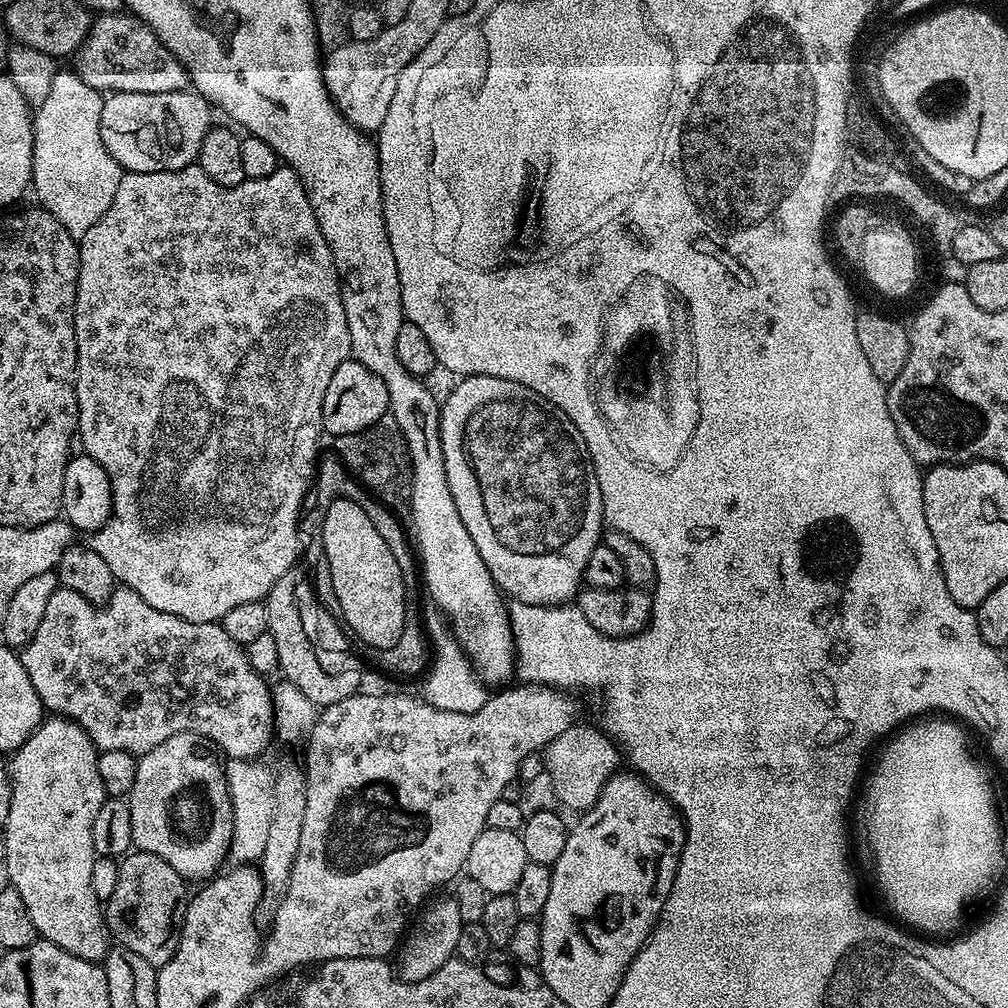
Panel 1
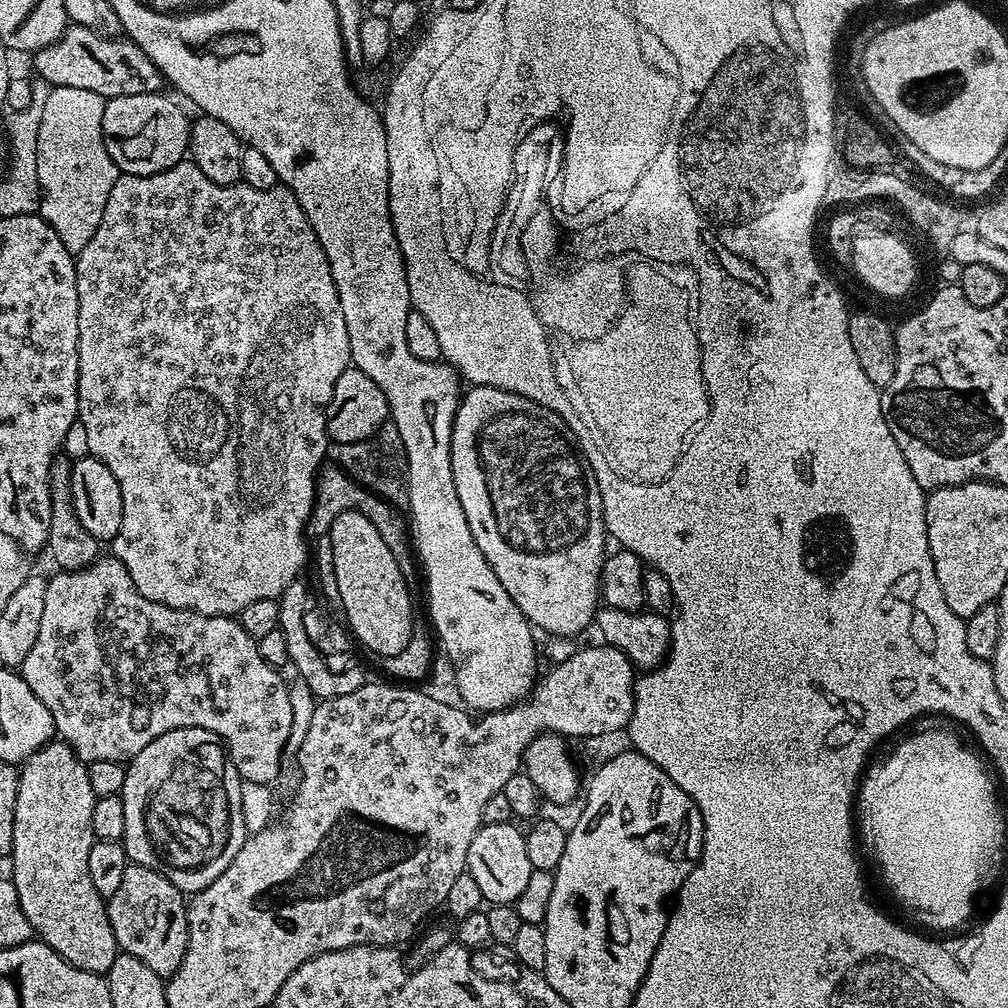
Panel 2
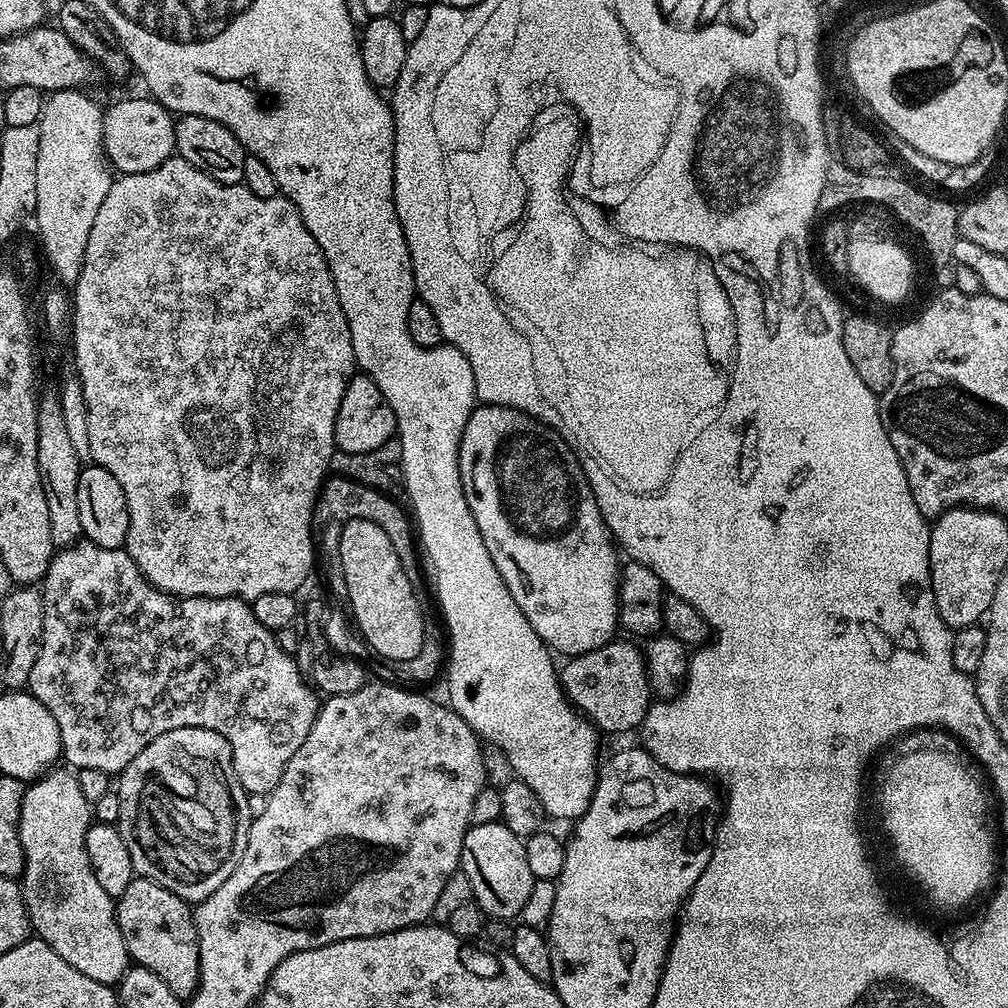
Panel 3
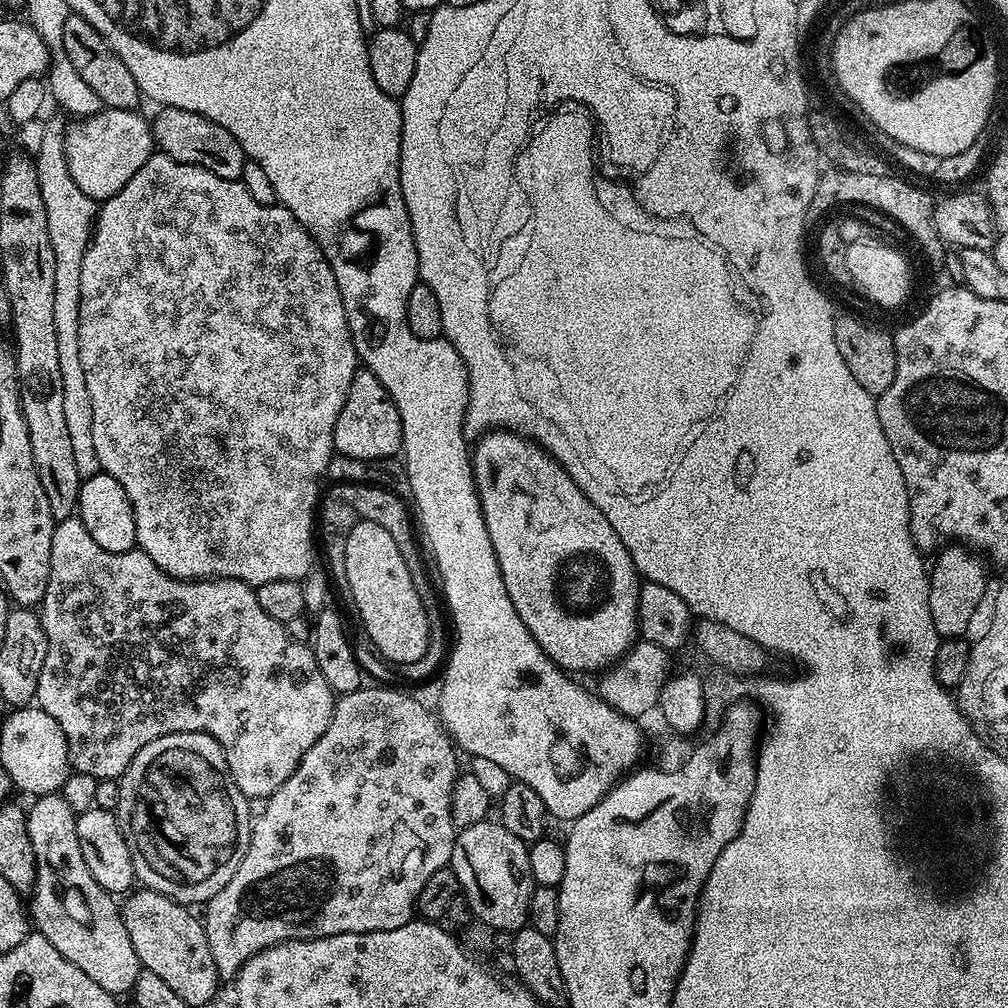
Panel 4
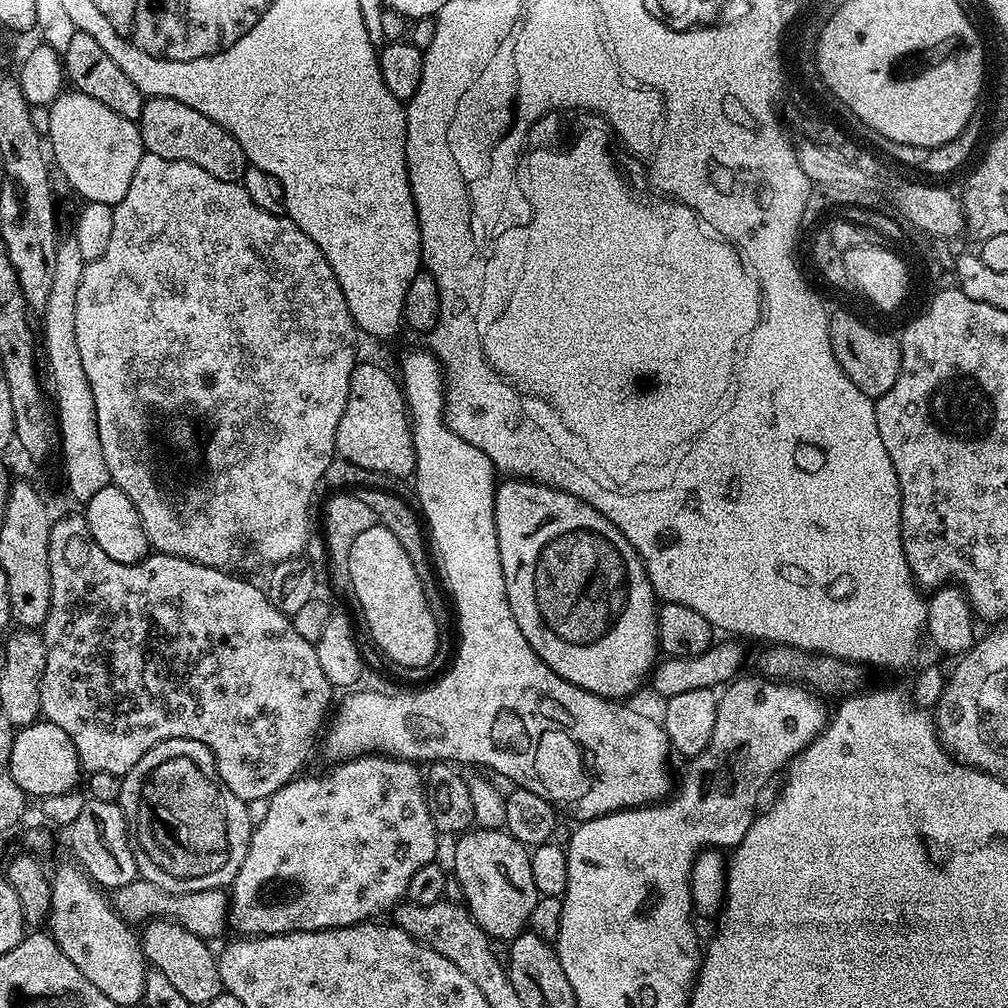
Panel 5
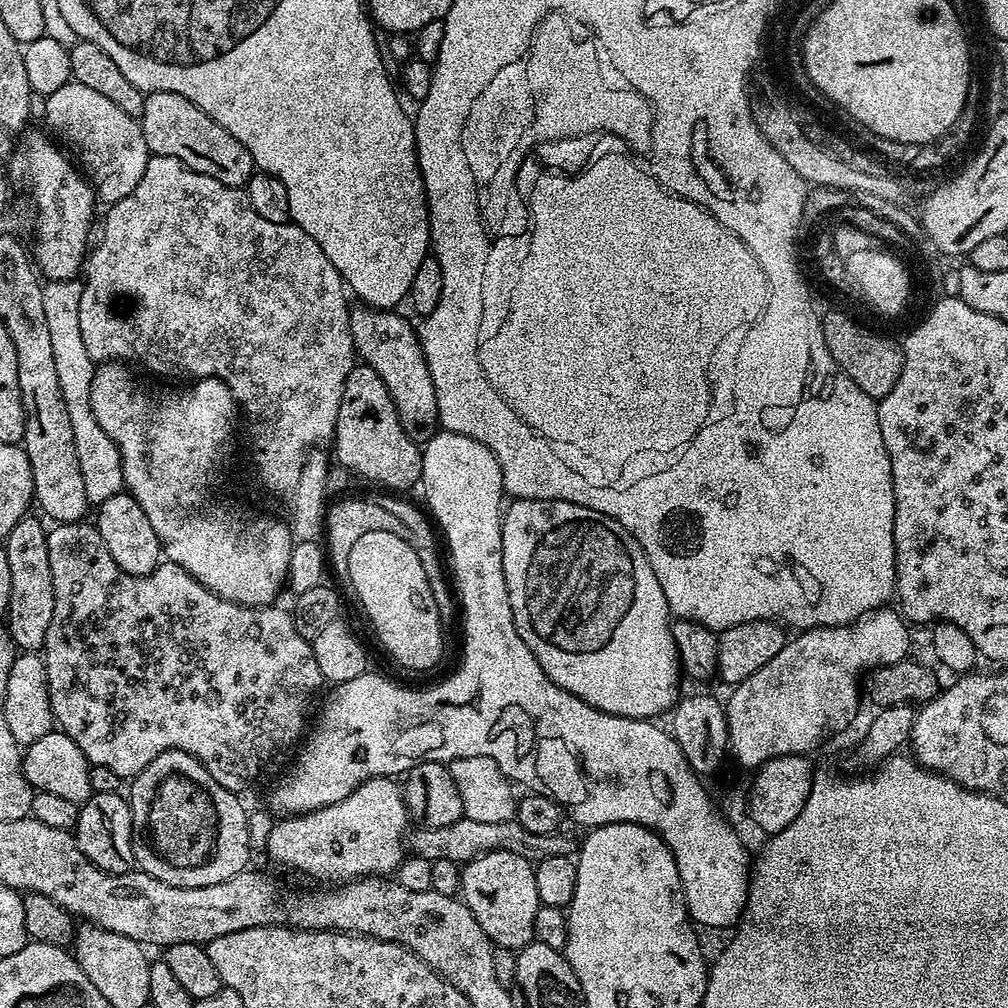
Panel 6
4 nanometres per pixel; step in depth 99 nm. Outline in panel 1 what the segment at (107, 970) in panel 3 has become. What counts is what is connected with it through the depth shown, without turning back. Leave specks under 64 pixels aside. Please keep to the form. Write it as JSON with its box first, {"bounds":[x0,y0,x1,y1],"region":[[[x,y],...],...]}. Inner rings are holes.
{"bounds":[2,715,110,962],"region":[[[57,715],[41,720],[40,724],[22,742],[20,748],[15,749],[10,756],[10,771],[12,774],[10,818],[6,818],[6,826],[2,829],[2,836],[4,836],[2,846],[6,850],[8,883],[18,890],[18,894],[26,906],[26,914],[30,914],[30,922],[34,922],[37,937],[41,940],[49,940],[54,946],[62,946],[62,950],[66,950],[78,958],[100,962],[108,955],[110,933],[102,911],[101,901],[94,898],[94,886],[90,886],[90,874],[94,870],[94,862],[98,858],[94,850],[94,818],[98,815],[98,810],[102,810],[106,799],[102,777],[98,775],[97,755],[96,745],[72,720]]]}

